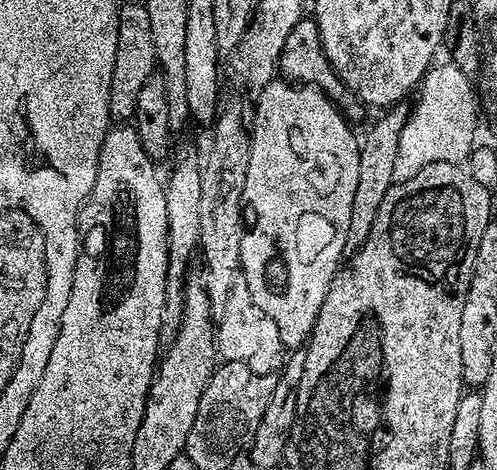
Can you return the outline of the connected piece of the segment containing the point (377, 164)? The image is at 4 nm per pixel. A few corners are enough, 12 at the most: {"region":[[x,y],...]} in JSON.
{"region":[[398,104],[360,139],[359,184],[346,247],[367,240],[395,184],[399,136],[410,107]]}

